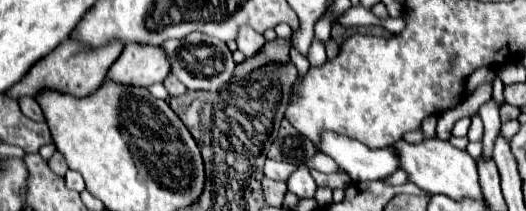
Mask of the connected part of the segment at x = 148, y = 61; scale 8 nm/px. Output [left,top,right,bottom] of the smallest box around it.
[107,44,169,86]

